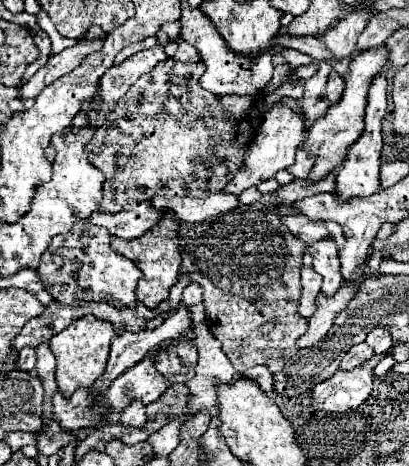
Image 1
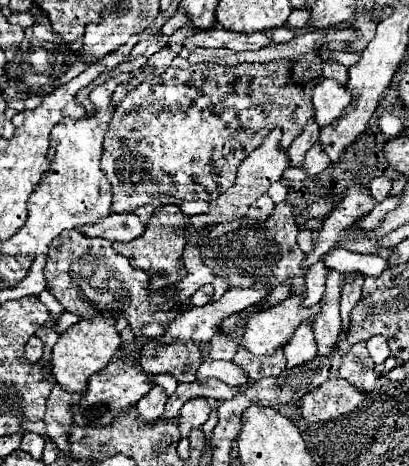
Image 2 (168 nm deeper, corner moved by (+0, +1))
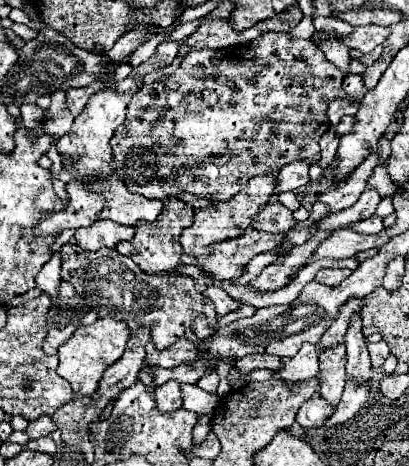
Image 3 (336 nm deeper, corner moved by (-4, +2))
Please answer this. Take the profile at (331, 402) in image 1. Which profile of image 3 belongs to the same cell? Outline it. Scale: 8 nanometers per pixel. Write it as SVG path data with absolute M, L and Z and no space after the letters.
M312 396L298 410L296 422L302 428L320 428L332 414L334 414L334 408L330 408L330 404L326 404L326 400L322 400L322 396Z

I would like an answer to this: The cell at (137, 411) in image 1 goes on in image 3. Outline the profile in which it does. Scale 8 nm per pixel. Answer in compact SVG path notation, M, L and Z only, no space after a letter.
M170 380L164 386L158 386L154 390L154 400L156 400L156 408L160 412L174 412L178 408L182 408L182 394L180 394L180 384Z

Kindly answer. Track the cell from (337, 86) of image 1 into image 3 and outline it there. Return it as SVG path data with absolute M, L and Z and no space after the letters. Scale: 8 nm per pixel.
M330 38L324 44L320 44L320 50L326 54L326 58L344 74L348 74L348 66L350 66L350 54L348 54L348 46L344 46L338 38Z

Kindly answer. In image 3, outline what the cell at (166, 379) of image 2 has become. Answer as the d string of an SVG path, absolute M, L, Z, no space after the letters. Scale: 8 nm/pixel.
M180 384L180 390L184 394L184 408L192 410L196 414L212 414L216 404L218 404L218 396L216 394L208 394L202 388L198 388L196 384Z

